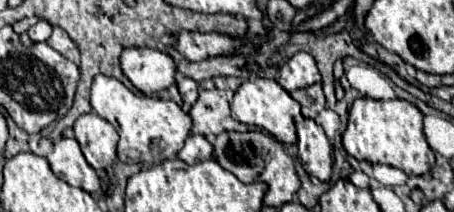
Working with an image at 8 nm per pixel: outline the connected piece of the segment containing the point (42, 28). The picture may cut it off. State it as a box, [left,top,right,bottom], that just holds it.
[28,20,52,42]

